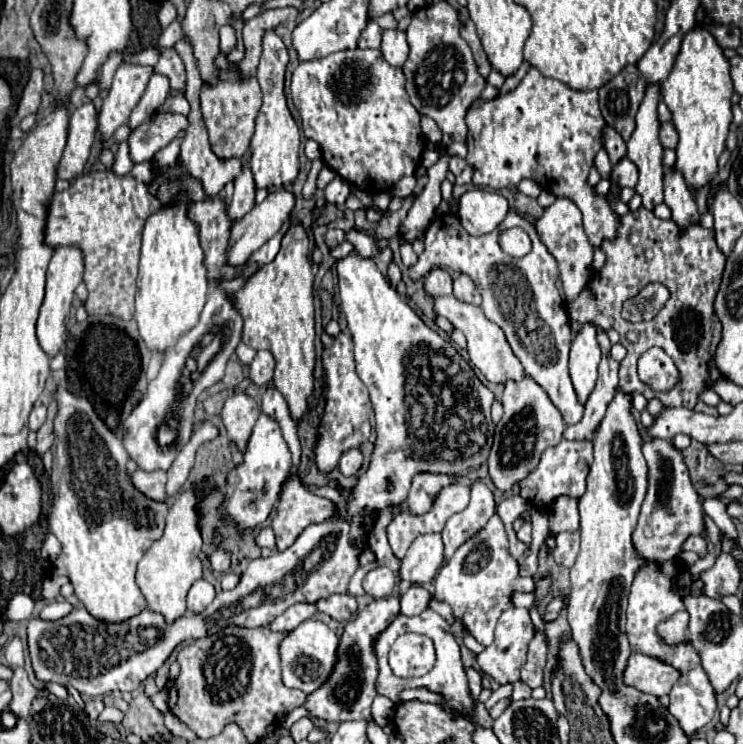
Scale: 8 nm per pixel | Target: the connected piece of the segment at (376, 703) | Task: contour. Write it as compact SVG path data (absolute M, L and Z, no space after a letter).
M377 696L373 700L373 712L371 712L373 720L379 724L379 726L385 726L393 720L395 716L395 702L391 702L387 696Z

